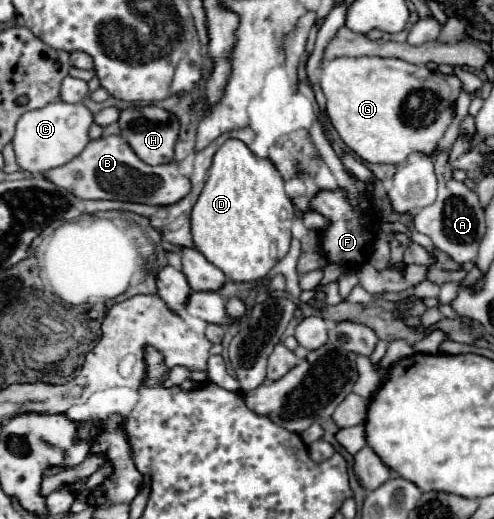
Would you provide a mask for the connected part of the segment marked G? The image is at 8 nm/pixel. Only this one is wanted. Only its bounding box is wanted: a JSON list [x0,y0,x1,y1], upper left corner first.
[320,57,462,165]

